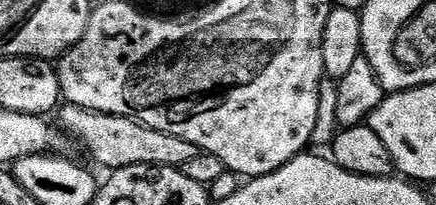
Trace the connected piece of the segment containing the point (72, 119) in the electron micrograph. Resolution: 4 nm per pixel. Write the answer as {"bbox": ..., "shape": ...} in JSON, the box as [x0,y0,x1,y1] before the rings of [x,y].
{"bbox":[57,103,199,169],"shape":[[[67,103],[57,111],[57,123],[72,140],[75,139],[91,154],[95,163],[106,169],[118,169],[129,165],[153,165],[154,167],[182,168],[185,161],[199,155],[199,148],[189,141],[181,141],[181,137],[173,137],[169,133],[161,133],[157,129],[149,129],[135,119],[126,119],[116,115],[106,115],[100,111],[81,109],[77,105]]]}

